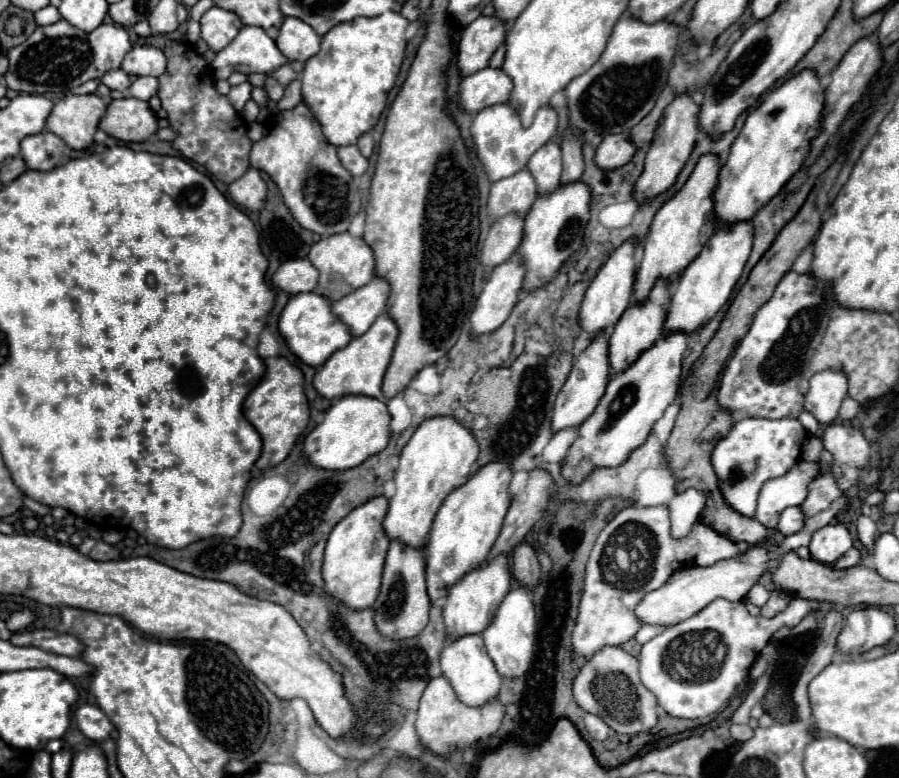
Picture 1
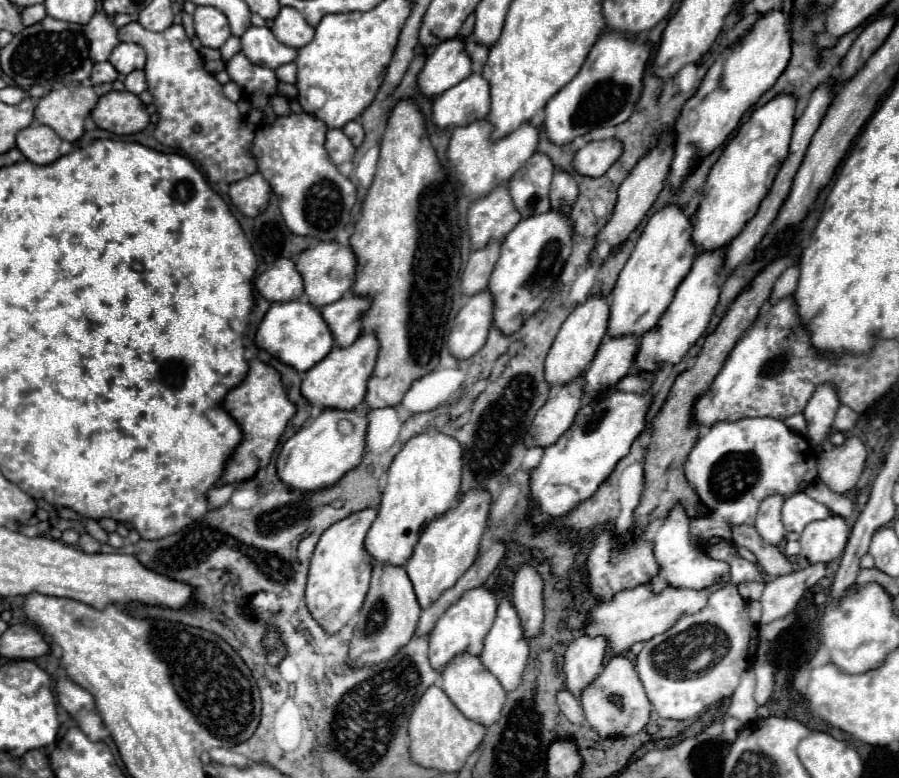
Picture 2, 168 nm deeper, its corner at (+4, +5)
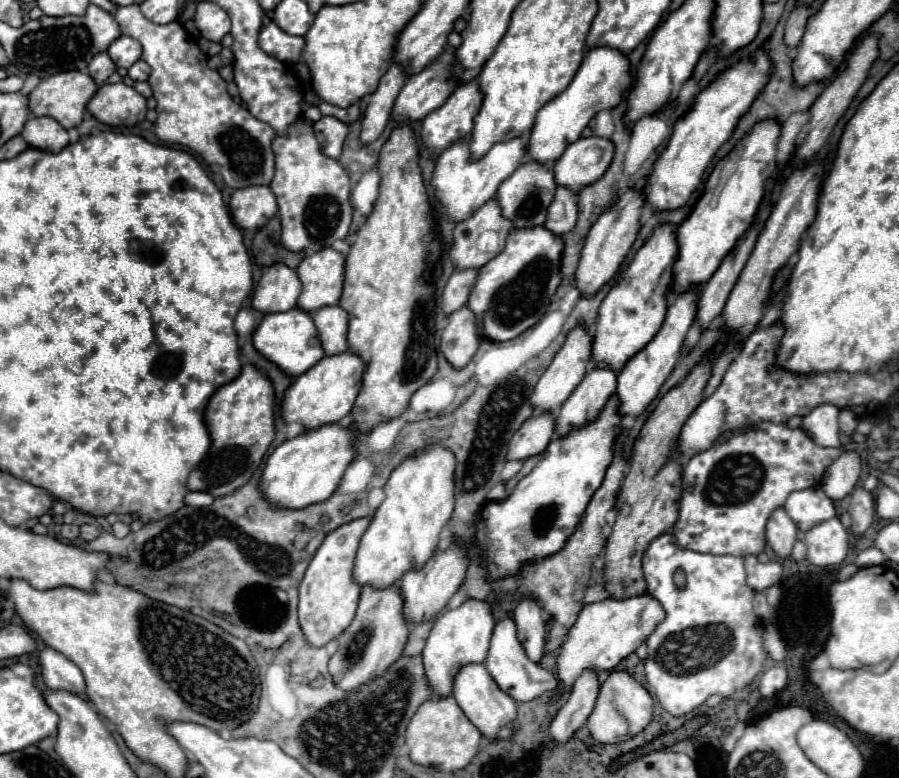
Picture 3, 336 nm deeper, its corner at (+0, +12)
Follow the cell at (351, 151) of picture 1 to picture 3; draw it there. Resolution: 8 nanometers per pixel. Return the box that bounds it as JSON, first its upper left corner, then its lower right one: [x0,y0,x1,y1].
[314,116,348,158]

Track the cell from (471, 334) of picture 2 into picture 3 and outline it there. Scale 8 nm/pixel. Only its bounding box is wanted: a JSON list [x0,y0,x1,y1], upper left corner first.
[440,308,480,368]

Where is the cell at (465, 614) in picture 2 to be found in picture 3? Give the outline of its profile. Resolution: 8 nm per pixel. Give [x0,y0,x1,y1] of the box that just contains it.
[422,600,494,696]

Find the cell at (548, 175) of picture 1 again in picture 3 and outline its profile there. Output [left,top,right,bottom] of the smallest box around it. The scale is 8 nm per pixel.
[496,162,556,230]

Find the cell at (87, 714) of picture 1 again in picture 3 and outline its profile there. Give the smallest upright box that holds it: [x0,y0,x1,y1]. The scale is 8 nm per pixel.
[38,648,86,694]

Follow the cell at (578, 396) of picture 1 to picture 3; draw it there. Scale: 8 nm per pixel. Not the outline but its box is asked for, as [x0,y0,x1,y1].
[506,412,554,460]

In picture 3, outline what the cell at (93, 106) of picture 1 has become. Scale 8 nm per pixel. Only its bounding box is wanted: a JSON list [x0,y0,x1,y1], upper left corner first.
[28,70,98,130]

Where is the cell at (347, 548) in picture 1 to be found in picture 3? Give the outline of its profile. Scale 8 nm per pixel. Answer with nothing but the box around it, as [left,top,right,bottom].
[298,518,370,648]

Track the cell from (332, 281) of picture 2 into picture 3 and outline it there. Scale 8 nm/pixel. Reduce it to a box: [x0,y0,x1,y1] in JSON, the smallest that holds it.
[296,248,346,314]

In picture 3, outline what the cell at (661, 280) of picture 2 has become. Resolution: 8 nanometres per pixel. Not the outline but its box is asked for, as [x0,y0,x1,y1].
[592,224,676,374]

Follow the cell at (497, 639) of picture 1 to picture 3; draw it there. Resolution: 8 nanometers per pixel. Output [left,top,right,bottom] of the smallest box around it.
[484,618,558,702]

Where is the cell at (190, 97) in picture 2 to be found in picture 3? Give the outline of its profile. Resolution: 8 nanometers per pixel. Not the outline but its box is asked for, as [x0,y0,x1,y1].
[112,4,276,190]

